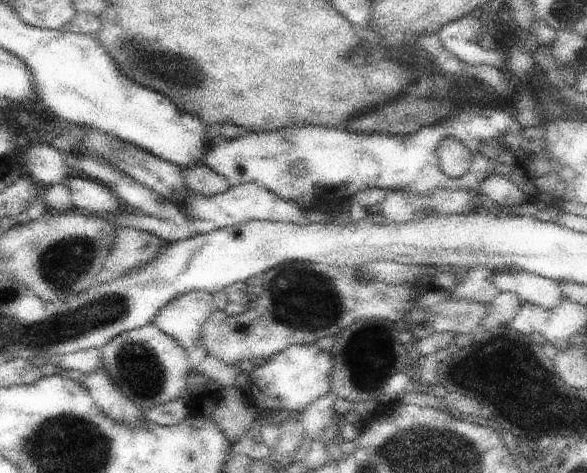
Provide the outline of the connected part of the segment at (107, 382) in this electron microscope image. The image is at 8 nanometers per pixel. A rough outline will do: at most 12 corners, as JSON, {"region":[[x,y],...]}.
{"region":[[103,364],[83,374],[95,403],[117,423],[139,427],[143,409],[123,395]]}

